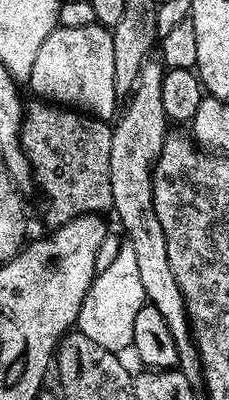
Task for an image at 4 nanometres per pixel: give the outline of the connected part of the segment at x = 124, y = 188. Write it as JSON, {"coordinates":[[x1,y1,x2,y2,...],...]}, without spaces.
{"coordinates":[[148,61,140,69,140,77,125,100,126,108,124,103,113,124,108,177,112,181,112,211,118,214,118,223,126,230,125,242,136,253,149,306,160,309,160,317,164,317,164,325,168,325,172,333,172,341,178,350,180,370,190,380,198,381,202,377,198,346,194,344,194,332,190,330,190,315,186,312,184,293,180,293,180,285,176,285,176,273,172,273,172,265,168,263,168,241,164,241,164,229,160,226,160,217,156,217,154,204,154,166,168,134,168,118,161,101,163,74,163,64,158,61]]}

